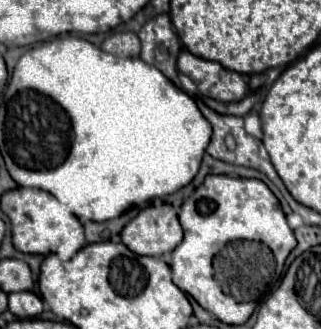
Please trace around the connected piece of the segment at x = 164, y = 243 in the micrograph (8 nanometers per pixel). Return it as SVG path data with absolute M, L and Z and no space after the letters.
M170 204L146 206L122 230L122 242L136 254L162 256L182 242L182 226Z

